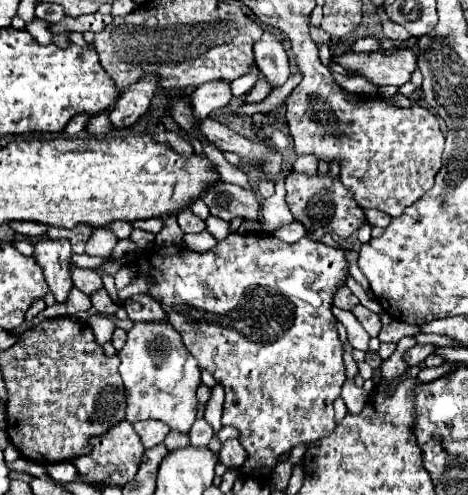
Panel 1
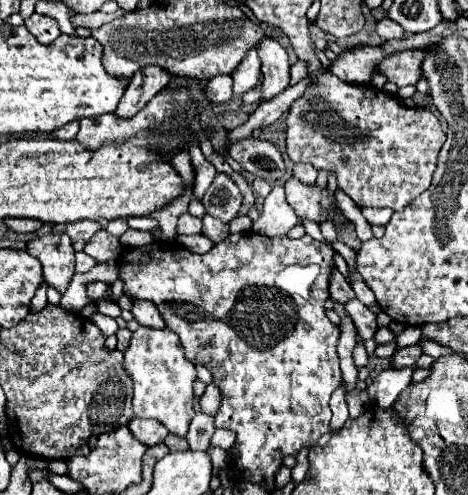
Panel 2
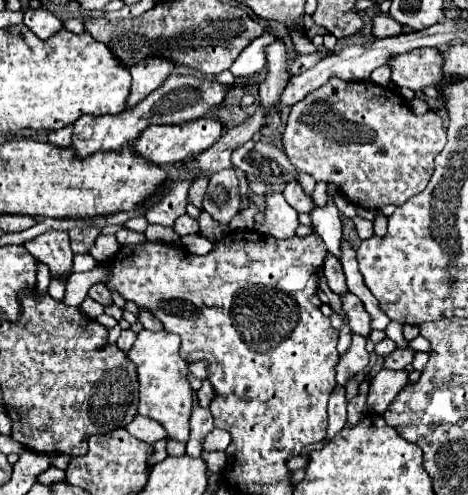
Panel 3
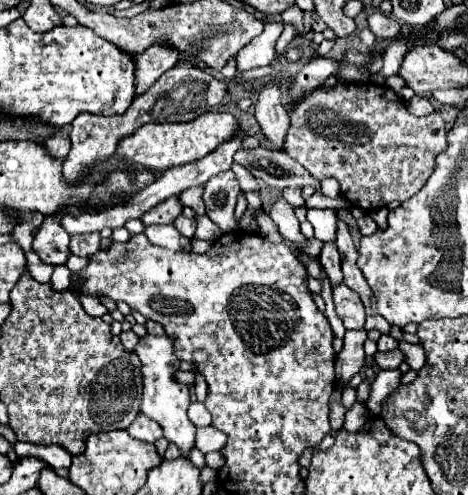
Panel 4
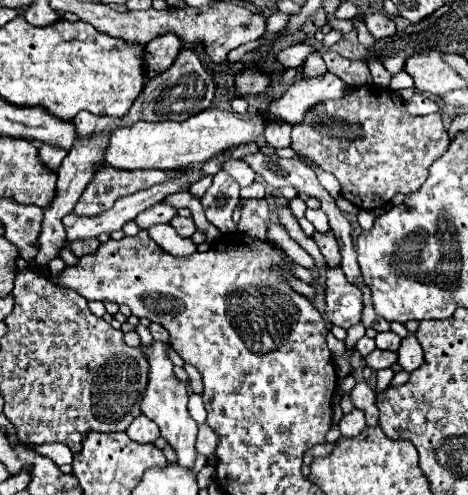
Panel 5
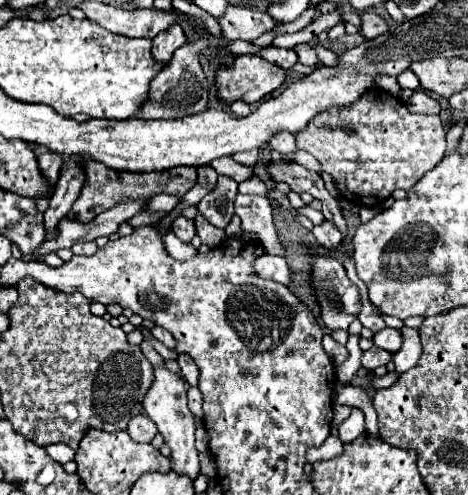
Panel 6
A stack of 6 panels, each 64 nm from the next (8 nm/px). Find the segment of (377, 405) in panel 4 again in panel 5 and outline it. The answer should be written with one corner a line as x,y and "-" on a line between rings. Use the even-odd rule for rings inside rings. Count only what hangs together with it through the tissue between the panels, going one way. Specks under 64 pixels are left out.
390,368
378,370
378,374
376,374
376,396
378,396
378,392
386,390
392,384
392,378
394,378
394,370
390,370

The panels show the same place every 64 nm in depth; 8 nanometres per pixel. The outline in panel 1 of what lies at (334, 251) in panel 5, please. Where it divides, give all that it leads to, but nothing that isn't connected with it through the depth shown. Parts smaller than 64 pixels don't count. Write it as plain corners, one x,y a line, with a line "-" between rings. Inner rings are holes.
342,286
334,296
334,306
342,310
352,310
358,304
358,298
348,290
348,286

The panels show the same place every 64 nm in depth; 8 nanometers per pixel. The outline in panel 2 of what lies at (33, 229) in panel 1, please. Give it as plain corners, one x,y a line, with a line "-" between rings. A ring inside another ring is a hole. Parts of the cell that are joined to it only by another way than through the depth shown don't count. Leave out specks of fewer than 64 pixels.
8,218
6,224
10,224
10,230
18,232
18,234
30,234
42,228
40,220
32,220
32,218

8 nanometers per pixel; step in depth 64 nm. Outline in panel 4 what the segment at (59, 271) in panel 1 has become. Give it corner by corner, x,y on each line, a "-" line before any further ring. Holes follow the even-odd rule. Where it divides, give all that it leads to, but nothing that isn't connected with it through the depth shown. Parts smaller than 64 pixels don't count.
48,216
48,218
44,218
44,222
40,226
40,232
32,240
32,250
46,264
52,264
52,266
66,264
68,256
70,256
68,240
70,240
70,236
60,226
60,218
58,216

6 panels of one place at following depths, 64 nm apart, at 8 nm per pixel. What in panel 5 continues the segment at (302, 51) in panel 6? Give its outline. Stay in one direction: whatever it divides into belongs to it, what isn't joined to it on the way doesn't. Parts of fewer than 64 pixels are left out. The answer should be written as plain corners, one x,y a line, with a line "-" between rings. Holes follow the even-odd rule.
312,52
302,64
302,78
320,76
324,72
328,72
328,68
326,68
326,64
324,64
324,60
322,60
322,56
318,52

